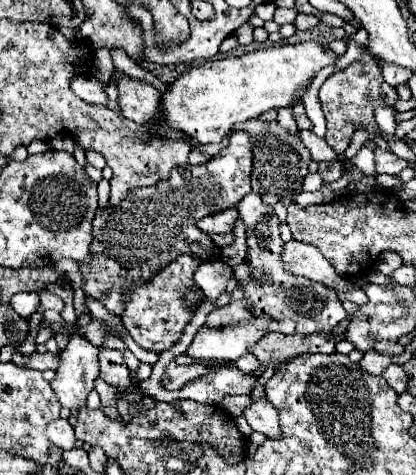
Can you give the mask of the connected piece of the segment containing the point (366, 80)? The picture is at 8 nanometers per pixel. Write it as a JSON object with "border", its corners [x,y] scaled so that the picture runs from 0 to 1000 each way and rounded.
{"border":[[[885,103],[875,112],[875,120],[865,124],[865,133],[846,133],[841,141],[798,154],[779,171],[779,179],[769,183],[769,217],[774,217],[784,255],[788,255],[784,301],[813,322],[817,339],[827,339],[827,318],[837,314],[837,297],[851,284],[851,276],[875,272],[889,284],[889,293],[913,288],[918,276],[899,251],[899,229],[904,225],[947,225],[952,213],[962,213],[952,187],[923,171],[918,141],[909,137],[904,124],[894,124]]]}

